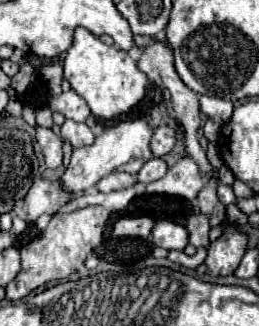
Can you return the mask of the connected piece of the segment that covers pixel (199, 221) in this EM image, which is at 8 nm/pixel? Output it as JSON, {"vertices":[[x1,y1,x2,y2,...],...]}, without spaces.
{"vertices":[[192,214,190,218,188,218,188,224,186,224,186,228,188,228,188,234,190,234,190,244,192,246,204,246,204,248,208,248,208,232,210,232,210,220,208,220,208,216,204,216,204,214]]}

